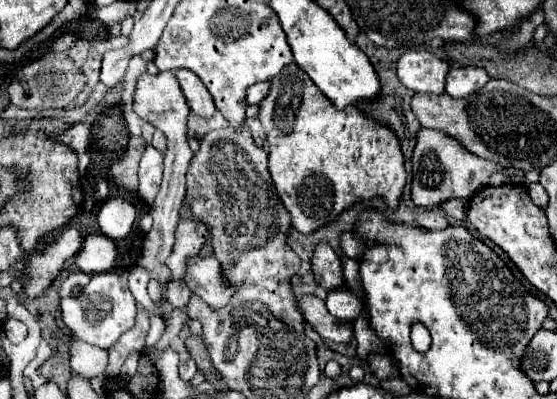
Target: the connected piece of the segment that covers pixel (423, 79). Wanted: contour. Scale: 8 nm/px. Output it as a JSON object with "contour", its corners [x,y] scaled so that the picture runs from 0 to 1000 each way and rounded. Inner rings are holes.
{"contour":[[[734,128],[713,153],[716,203],[745,233],[792,238],[806,163],[770,128]]]}

